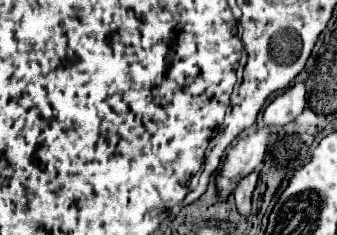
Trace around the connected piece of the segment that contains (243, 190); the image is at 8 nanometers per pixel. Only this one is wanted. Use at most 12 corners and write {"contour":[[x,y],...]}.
{"contour":[[258,169],[242,177],[234,199],[242,215],[250,213],[250,197],[256,187]]}

